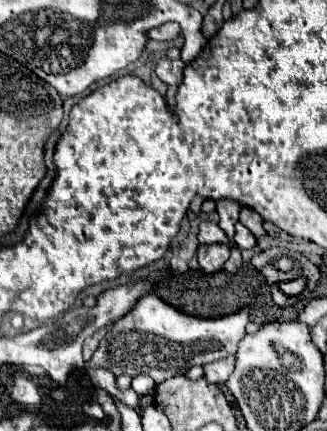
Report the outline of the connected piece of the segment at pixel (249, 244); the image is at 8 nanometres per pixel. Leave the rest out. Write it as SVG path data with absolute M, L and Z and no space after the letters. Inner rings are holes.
M236 223L234 227L236 227L236 233L234 233L234 241L236 241L236 245L242 247L242 249L252 249L252 247L256 245L254 235L252 235L242 223Z

